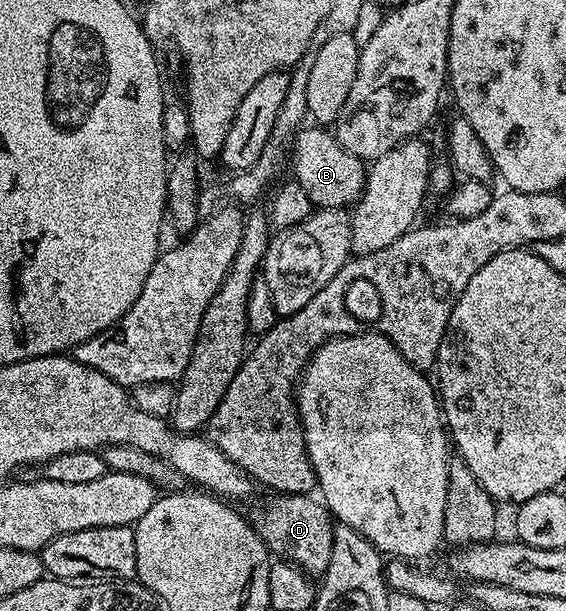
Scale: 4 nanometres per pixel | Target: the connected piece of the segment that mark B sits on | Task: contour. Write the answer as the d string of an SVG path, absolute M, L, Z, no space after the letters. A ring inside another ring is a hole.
M301 128L290 141L294 179L316 209L347 210L355 206L364 192L365 162L342 148L327 128L311 128Z

